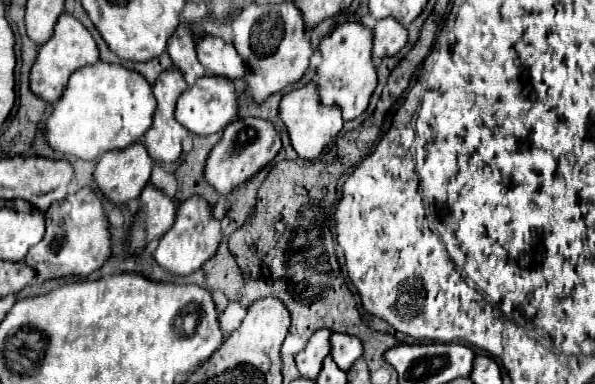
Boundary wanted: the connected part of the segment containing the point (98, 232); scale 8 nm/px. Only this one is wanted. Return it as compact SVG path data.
M84 186L76 194L52 204L46 212L44 240L28 250L26 264L36 268L38 282L58 276L86 278L112 256L112 232L104 214L102 196L94 186Z

